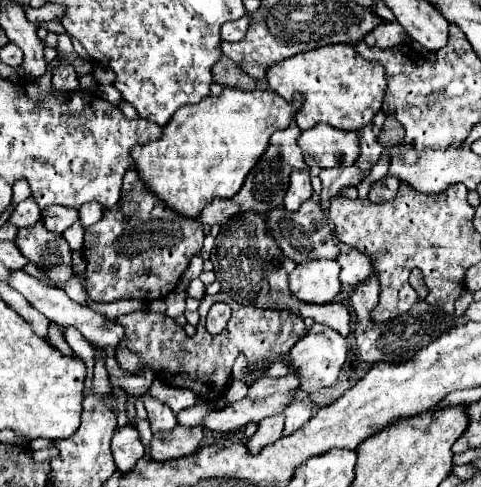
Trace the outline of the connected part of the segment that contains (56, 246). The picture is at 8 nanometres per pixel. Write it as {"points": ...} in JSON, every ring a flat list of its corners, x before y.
{"points":[[42,222,28,228,20,228,16,244,28,260,46,268,52,286,60,288,62,282,72,276,72,250,68,242,60,234,48,232]]}

